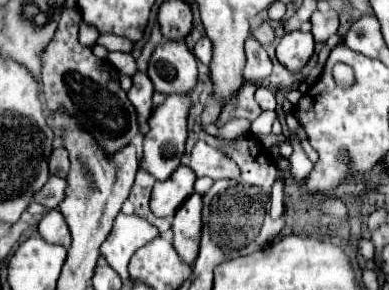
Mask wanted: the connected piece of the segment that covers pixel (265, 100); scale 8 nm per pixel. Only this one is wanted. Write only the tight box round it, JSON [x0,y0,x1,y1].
[255,86,277,110]

